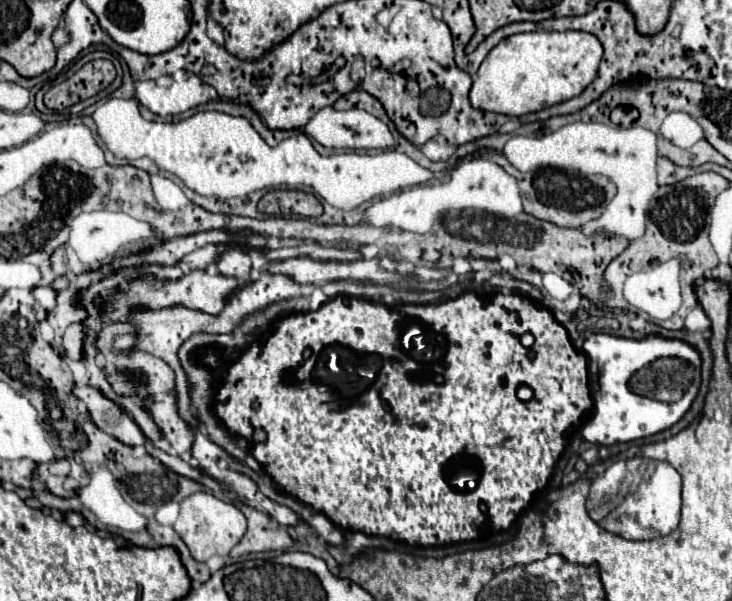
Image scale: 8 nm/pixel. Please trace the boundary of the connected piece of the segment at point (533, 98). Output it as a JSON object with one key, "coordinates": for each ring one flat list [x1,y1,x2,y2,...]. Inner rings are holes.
{"coordinates":[[534,31,502,39,478,69,478,79,470,89,472,107,520,117,564,103,596,79,602,53,598,37,586,31]]}

